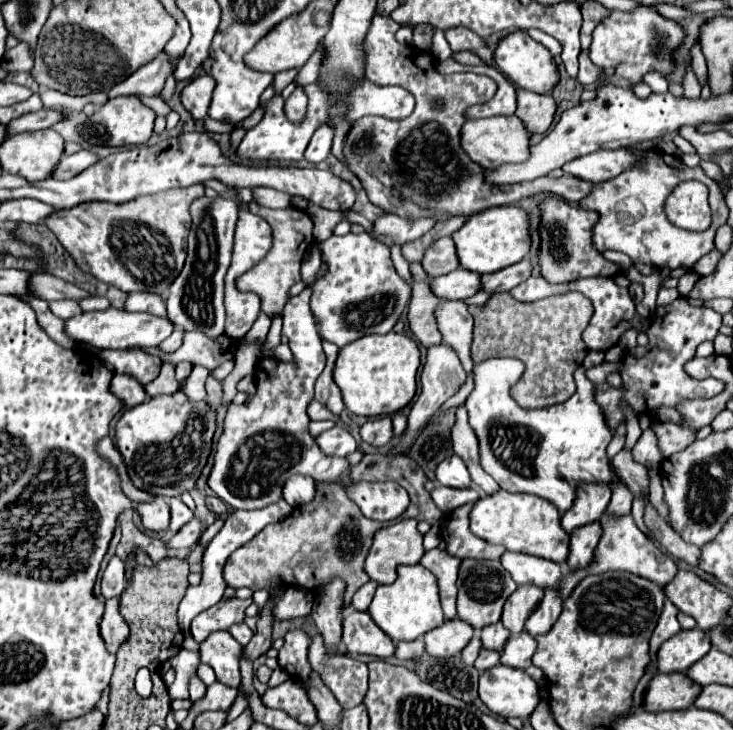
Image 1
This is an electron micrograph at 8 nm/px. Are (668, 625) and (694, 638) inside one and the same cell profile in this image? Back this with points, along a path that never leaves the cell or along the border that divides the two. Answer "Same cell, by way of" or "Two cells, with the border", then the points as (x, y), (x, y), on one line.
Two cells, with the border (658, 672), (656, 666), (656, 652), (667, 639), (673, 638), (673, 635), (676, 635), (681, 630)

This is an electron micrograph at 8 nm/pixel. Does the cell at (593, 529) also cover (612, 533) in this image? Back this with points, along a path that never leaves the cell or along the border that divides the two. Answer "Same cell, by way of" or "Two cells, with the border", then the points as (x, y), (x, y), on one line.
Two cells, with the border (567, 571), (586, 568), (593, 560), (595, 549), (598, 548), (602, 535), (600, 521)

